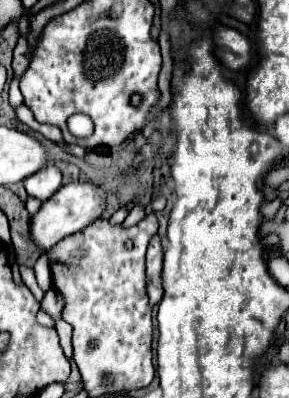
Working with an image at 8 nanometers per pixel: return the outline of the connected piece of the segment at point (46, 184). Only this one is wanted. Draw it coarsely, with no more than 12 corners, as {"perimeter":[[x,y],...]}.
{"perimeter":[[48,164],[24,180],[30,196],[46,202],[62,186],[60,170]]}

